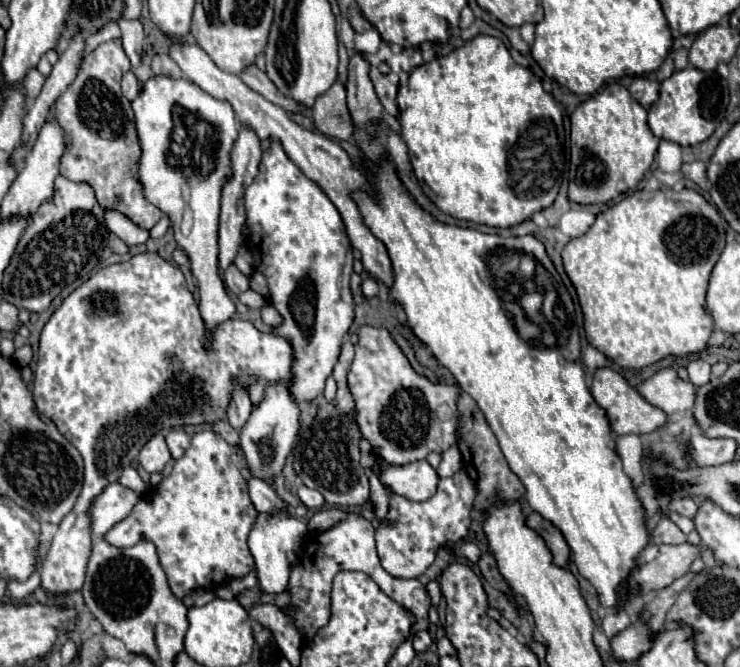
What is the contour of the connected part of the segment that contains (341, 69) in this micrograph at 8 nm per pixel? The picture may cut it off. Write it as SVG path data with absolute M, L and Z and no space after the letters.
M341 42L338 43L338 53L339 53L338 80L340 80L345 85L347 80L349 55L345 46Z

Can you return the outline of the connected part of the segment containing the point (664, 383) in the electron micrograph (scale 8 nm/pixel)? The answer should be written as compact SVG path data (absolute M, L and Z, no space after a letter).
M666 368L656 372L650 380L638 386L638 392L656 408L664 410L668 416L674 412L684 412L694 408L696 386L680 380L676 370Z

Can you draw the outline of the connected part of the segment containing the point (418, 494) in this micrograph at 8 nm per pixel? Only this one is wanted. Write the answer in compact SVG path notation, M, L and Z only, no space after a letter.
M426 460L406 466L390 466L386 462L376 462L374 470L382 484L390 486L392 492L416 502L432 498L440 480L436 470Z

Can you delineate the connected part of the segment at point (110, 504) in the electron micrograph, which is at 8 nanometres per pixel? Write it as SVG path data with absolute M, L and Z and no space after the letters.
M118 482L108 484L92 504L92 534L102 538L114 524L124 520L138 504L140 494Z

